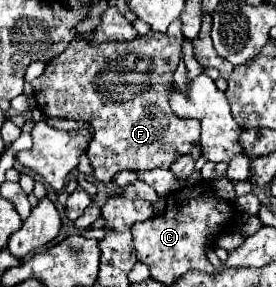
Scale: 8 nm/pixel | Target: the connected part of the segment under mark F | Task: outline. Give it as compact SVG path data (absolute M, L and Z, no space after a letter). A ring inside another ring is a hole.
M179 19L166 33L149 31L127 45L91 45L91 35L75 37L75 41L31 81L35 101L47 117L65 117L91 125L93 141L87 157L97 181L109 183L113 175L123 169L169 169L183 153L199 159L199 121L175 117L169 107L173 71L181 59L183 40Z

